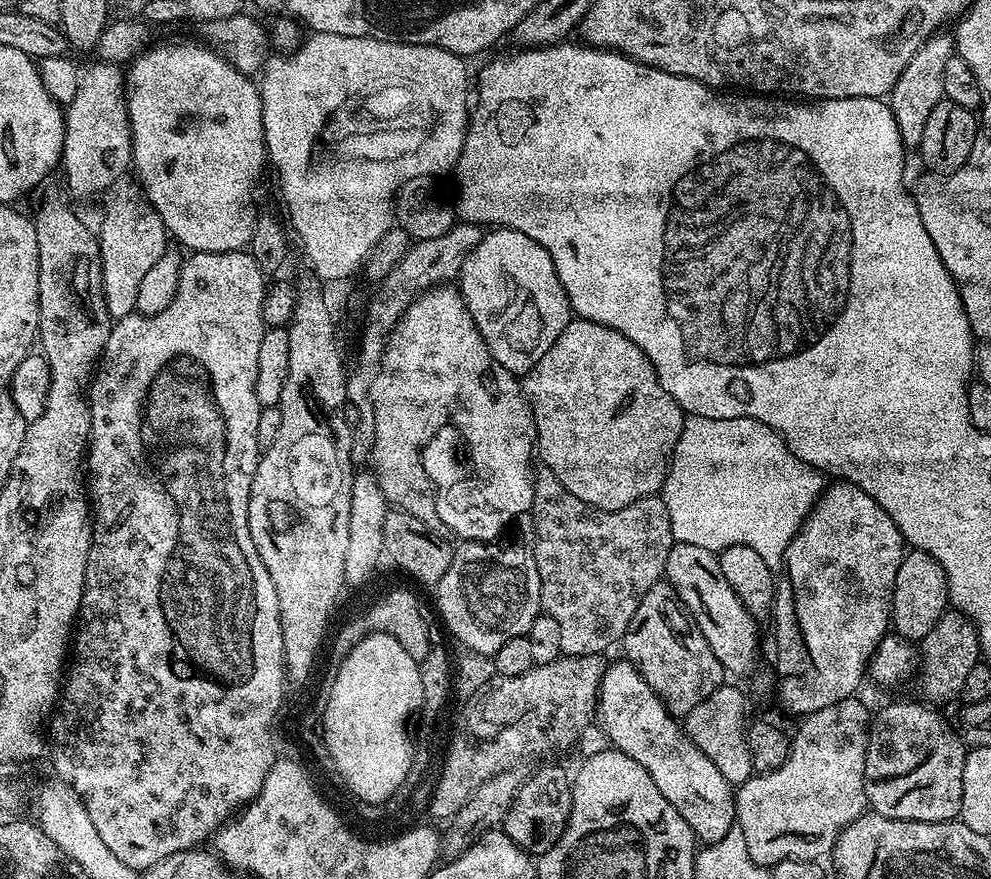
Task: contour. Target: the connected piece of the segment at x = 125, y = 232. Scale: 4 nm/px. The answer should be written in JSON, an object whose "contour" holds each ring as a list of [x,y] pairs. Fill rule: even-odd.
{"contour":[[[125,174],[110,189],[108,198],[108,205],[103,205],[102,208],[98,229],[100,261],[102,262],[102,286],[104,287],[104,297],[106,298],[108,312],[113,318],[119,318],[131,316],[136,312],[138,285],[142,283],[142,277],[149,272],[150,266],[154,266],[154,262],[158,262],[158,258],[162,258],[162,254],[169,251],[170,237],[162,218],[153,210],[151,204],[144,199],[139,183],[131,175]]]}

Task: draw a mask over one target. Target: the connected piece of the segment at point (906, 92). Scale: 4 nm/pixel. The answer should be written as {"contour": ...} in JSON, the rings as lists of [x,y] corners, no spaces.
{"contour":[[[937,34],[931,36],[928,41],[918,50],[918,54],[914,54],[914,58],[910,58],[910,62],[906,62],[906,70],[902,70],[902,74],[898,78],[898,82],[894,85],[890,93],[890,107],[894,114],[894,122],[898,122],[898,134],[902,138],[905,149],[919,149],[922,142],[922,132],[926,130],[926,120],[930,118],[930,110],[934,110],[934,106],[938,106],[938,102],[944,99],[944,87],[942,86],[942,77],[946,71],[946,62],[954,54],[954,40],[951,35]]]}

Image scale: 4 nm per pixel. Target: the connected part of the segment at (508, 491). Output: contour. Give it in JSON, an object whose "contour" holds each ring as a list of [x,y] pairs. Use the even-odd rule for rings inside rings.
{"contour":[[[459,287],[431,288],[401,314],[396,327],[388,335],[380,369],[372,379],[372,405],[374,422],[370,432],[376,481],[380,483],[382,494],[393,509],[414,514],[414,518],[423,524],[433,523],[434,507],[428,502],[428,492],[434,487],[431,480],[424,480],[425,472],[420,472],[420,460],[416,460],[416,452],[420,452],[424,436],[432,436],[432,428],[451,424],[457,431],[464,428],[464,432],[468,432],[463,443],[470,457],[471,470],[478,477],[480,490],[489,506],[496,512],[503,512],[508,518],[532,511],[536,442],[532,407],[524,396],[521,381],[513,372],[506,370],[506,366],[502,366],[494,354],[490,354]]]}

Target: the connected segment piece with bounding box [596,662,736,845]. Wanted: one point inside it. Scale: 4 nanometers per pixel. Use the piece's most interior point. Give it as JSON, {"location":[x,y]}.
{"location":[630,712]}

